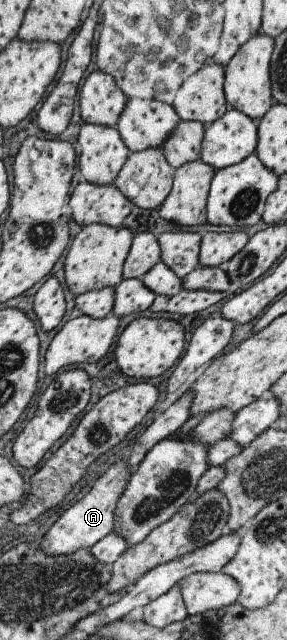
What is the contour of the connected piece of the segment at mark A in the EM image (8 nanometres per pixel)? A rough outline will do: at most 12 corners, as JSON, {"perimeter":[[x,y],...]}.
{"perimeter":[[113,463],[57,519],[47,555],[90,549],[113,531],[118,499],[133,473]]}

